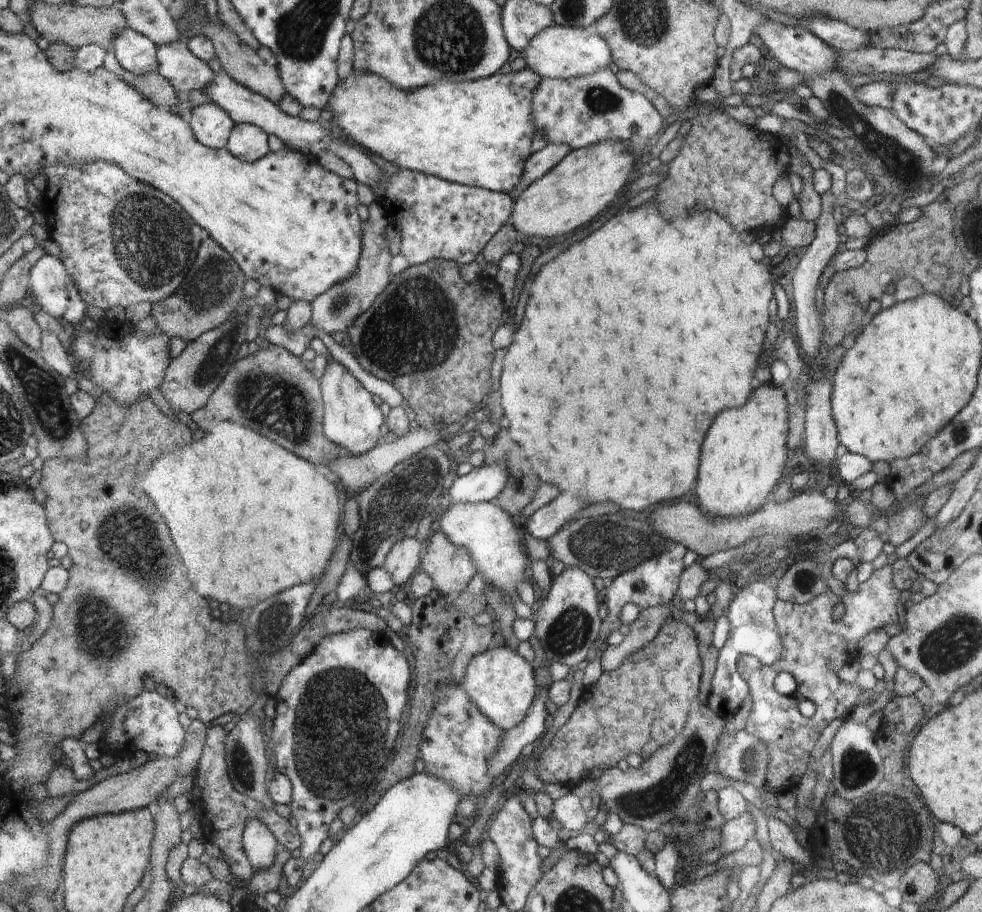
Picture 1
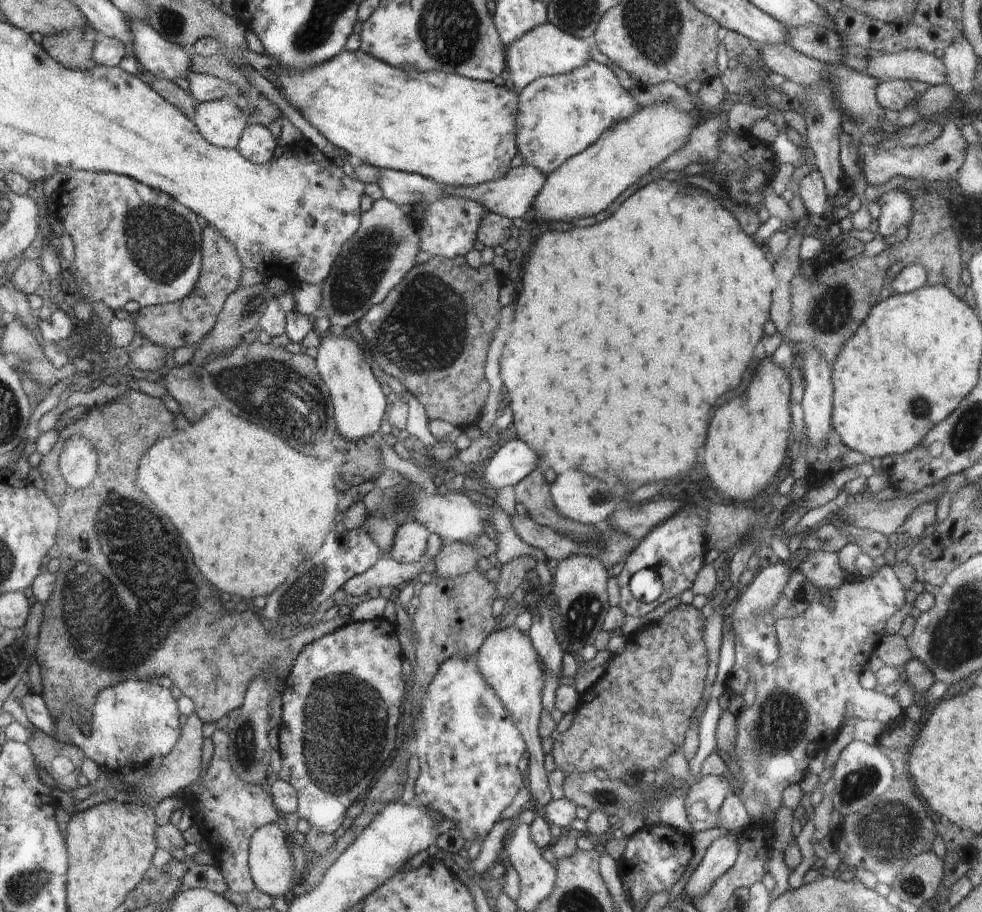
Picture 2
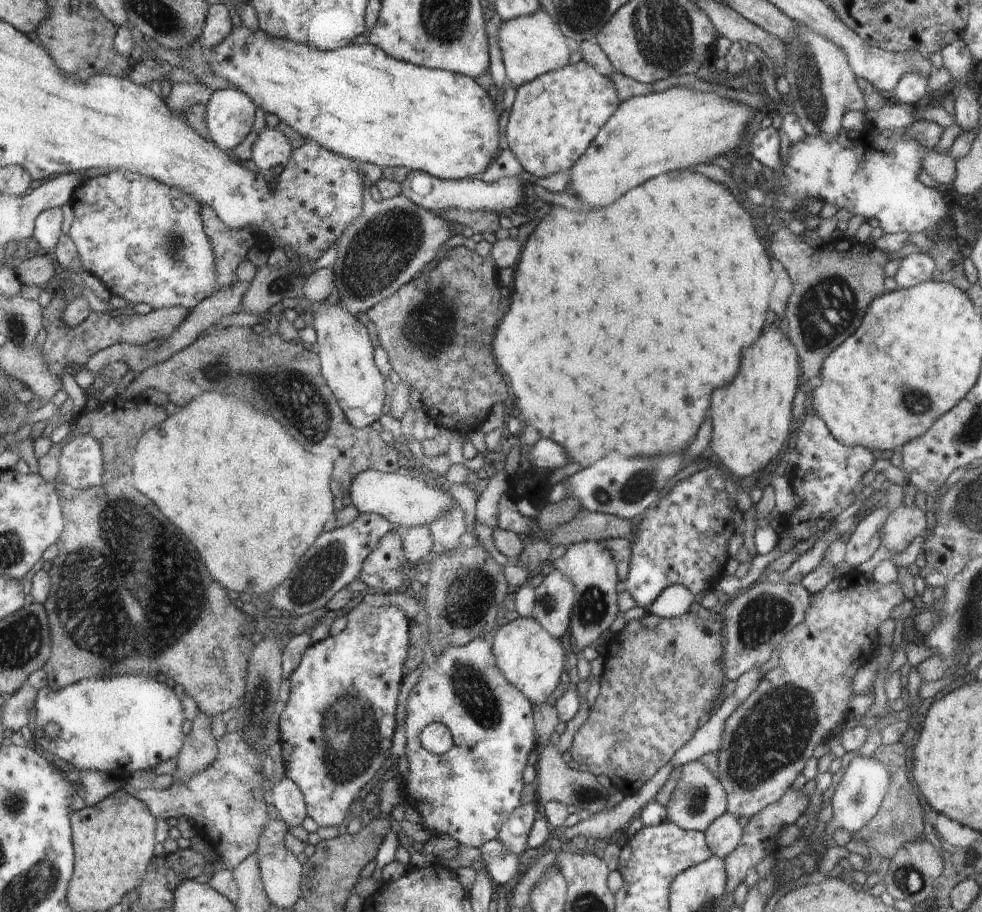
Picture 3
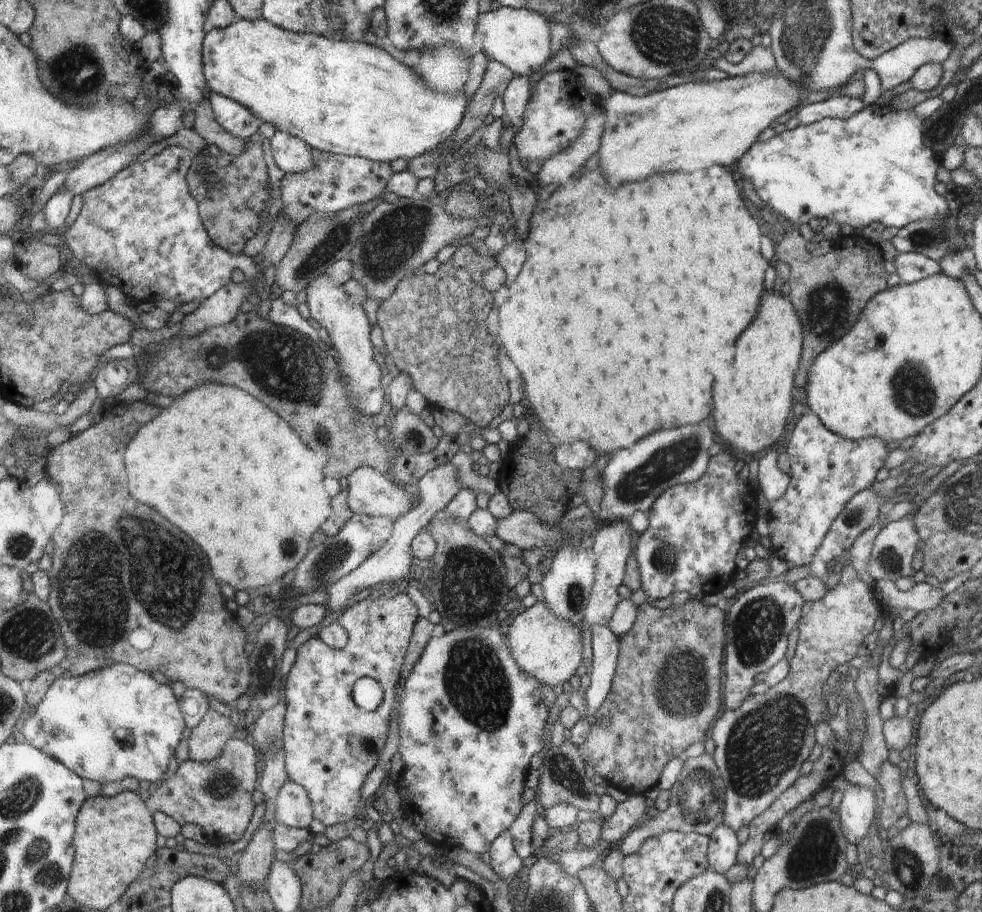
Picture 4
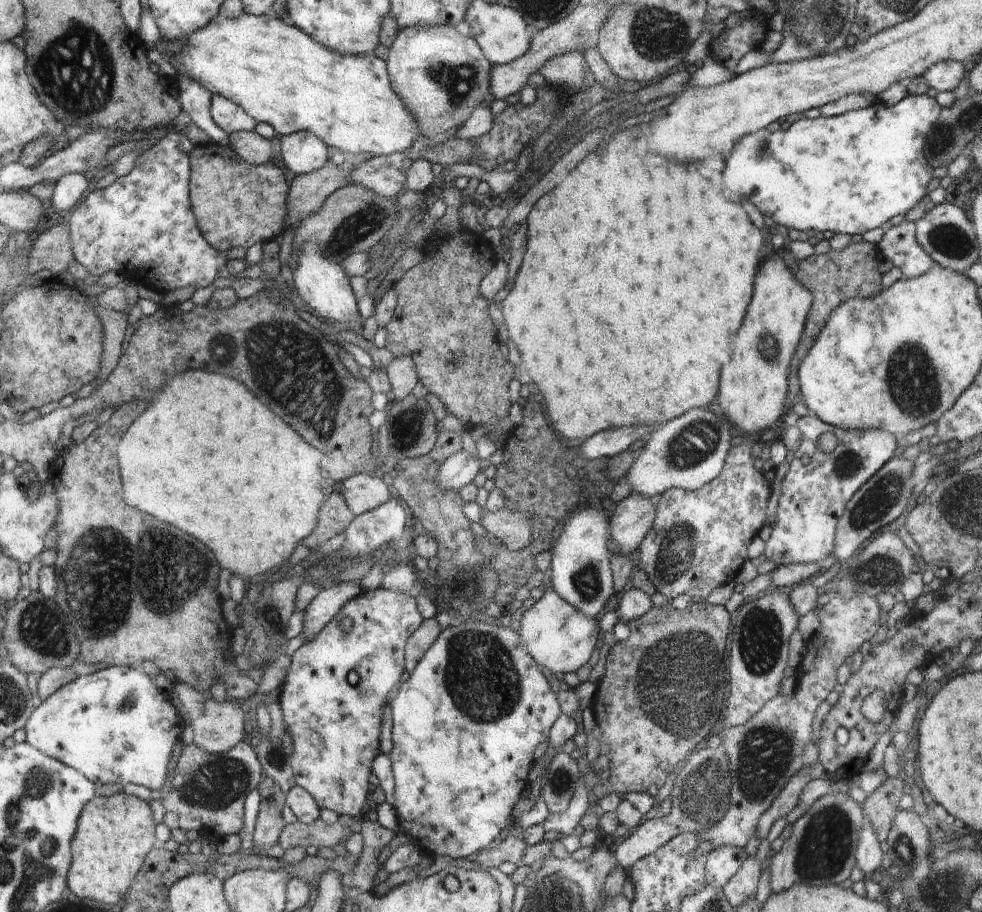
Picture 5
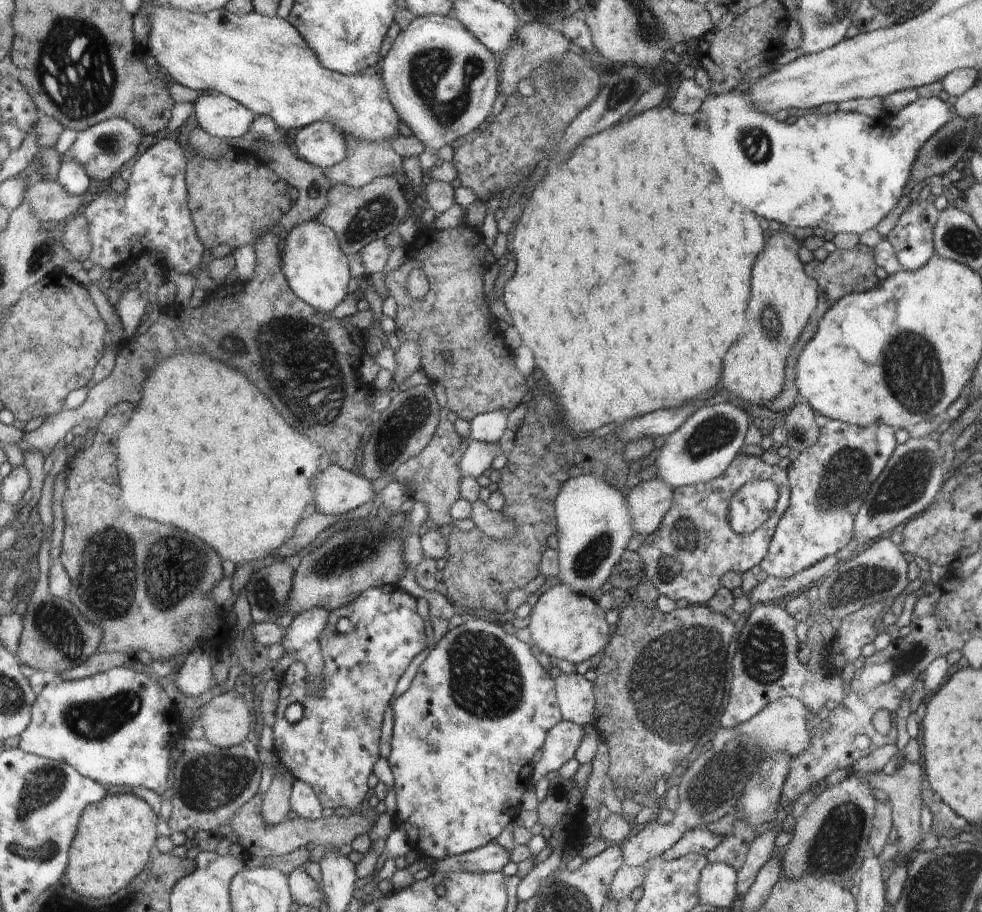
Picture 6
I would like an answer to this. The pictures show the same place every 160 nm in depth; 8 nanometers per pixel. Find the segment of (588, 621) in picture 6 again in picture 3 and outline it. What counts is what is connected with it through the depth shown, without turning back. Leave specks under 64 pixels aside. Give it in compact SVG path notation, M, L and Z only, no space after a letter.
M531 616L518 617L512 622L502 621L501 628L490 639L499 669L516 688L520 689L520 692L524 693L524 696L528 697L528 700L531 700L532 704L544 702L544 698L548 698L554 692L564 672L568 654L562 639L548 634L540 626L539 621Z

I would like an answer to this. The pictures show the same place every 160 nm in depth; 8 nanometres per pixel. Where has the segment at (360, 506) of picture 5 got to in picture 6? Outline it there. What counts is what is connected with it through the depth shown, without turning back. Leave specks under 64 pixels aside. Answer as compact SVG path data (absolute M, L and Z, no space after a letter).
M332 464L316 477L313 505L318 513L340 517L358 510L372 498L372 484L347 470Z

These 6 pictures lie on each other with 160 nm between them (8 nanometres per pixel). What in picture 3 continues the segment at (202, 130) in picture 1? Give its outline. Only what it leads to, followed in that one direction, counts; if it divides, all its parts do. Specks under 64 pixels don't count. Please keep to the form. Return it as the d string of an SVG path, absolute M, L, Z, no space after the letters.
M238 89L215 90L206 103L209 138L225 152L234 153L252 132L256 106Z

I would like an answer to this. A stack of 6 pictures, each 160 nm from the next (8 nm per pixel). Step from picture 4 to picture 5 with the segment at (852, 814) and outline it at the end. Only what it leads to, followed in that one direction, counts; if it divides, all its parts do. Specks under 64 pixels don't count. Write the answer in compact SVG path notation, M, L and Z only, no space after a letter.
M864 821L856 850L856 861L862 873L873 874L880 871L883 853L877 841L875 830L868 821Z

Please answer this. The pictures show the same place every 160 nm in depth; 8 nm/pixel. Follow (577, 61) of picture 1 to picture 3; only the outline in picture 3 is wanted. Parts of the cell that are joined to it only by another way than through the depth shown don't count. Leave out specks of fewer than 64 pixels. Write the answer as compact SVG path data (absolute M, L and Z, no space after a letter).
M543 8L534 15L502 21L498 28L498 46L502 53L506 76L515 88L530 83L547 72L566 67L575 59L570 56L569 41L559 25Z

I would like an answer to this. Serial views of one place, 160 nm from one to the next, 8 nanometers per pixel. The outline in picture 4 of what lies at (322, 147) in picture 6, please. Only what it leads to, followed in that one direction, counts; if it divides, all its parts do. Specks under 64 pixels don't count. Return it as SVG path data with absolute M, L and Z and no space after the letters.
M276 131L269 140L270 149L278 168L286 173L301 173L313 165L311 146L300 137Z

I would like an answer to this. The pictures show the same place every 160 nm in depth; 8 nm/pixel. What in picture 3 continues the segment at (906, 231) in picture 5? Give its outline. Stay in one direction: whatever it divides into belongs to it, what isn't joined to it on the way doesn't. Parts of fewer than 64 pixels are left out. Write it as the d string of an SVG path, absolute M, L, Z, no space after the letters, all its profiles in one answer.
M922 251L914 252L902 259L894 278L900 289L933 280L937 274L934 254Z

